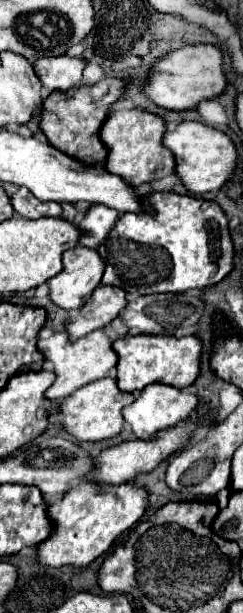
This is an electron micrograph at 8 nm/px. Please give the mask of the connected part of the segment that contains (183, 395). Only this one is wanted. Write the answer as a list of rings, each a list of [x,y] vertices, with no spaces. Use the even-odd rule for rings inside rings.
[[[153,383],[151,387],[145,387],[141,391],[141,395],[135,399],[133,405],[125,407],[123,409],[123,417],[125,421],[129,423],[129,427],[133,429],[133,433],[143,439],[143,441],[153,441],[157,439],[157,435],[161,431],[167,431],[187,419],[191,419],[191,415],[195,413],[199,405],[199,397],[193,395],[193,393],[187,393],[187,391],[181,391],[181,389],[175,389],[171,385],[163,385],[163,383]]]

